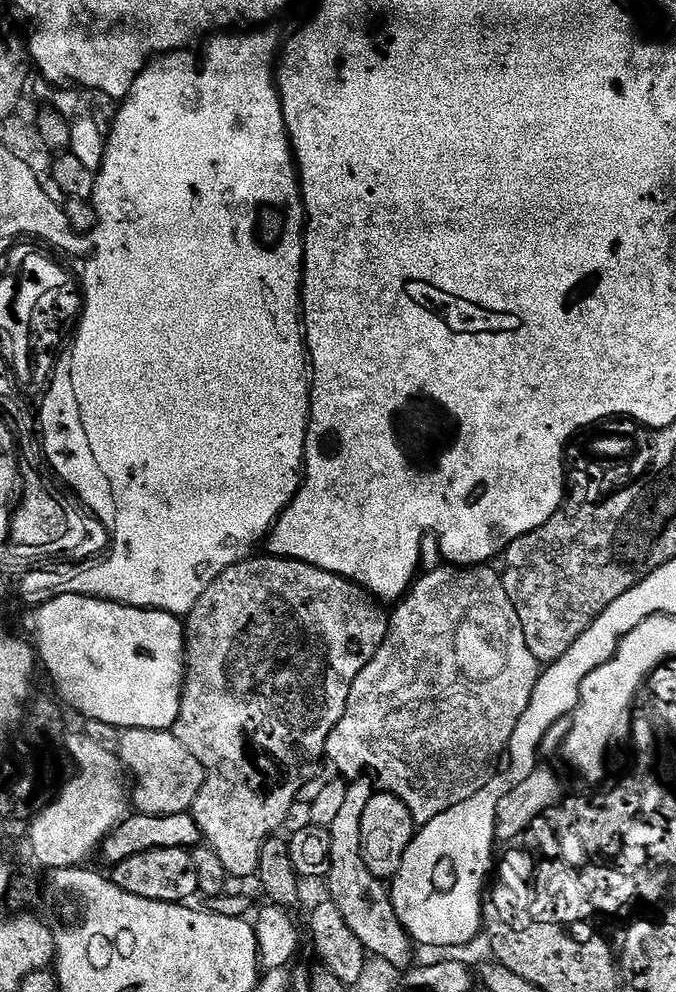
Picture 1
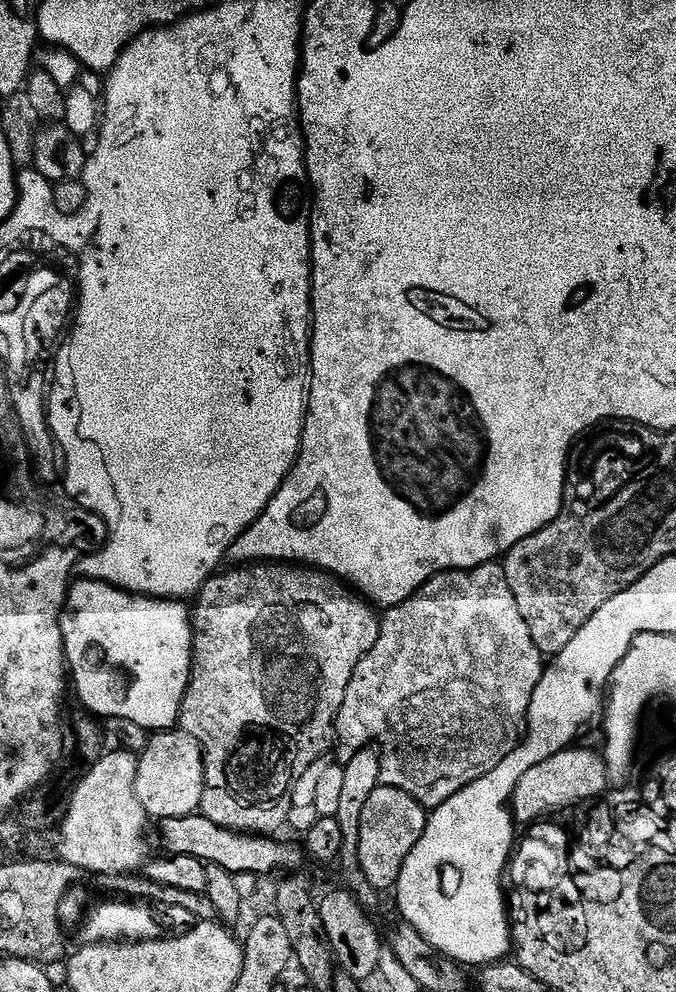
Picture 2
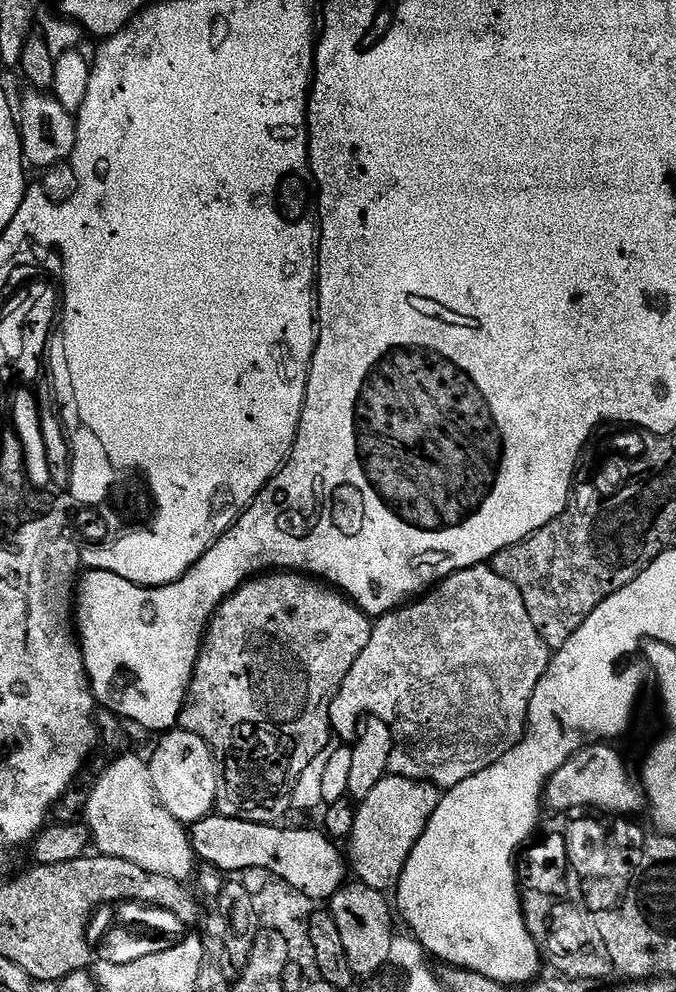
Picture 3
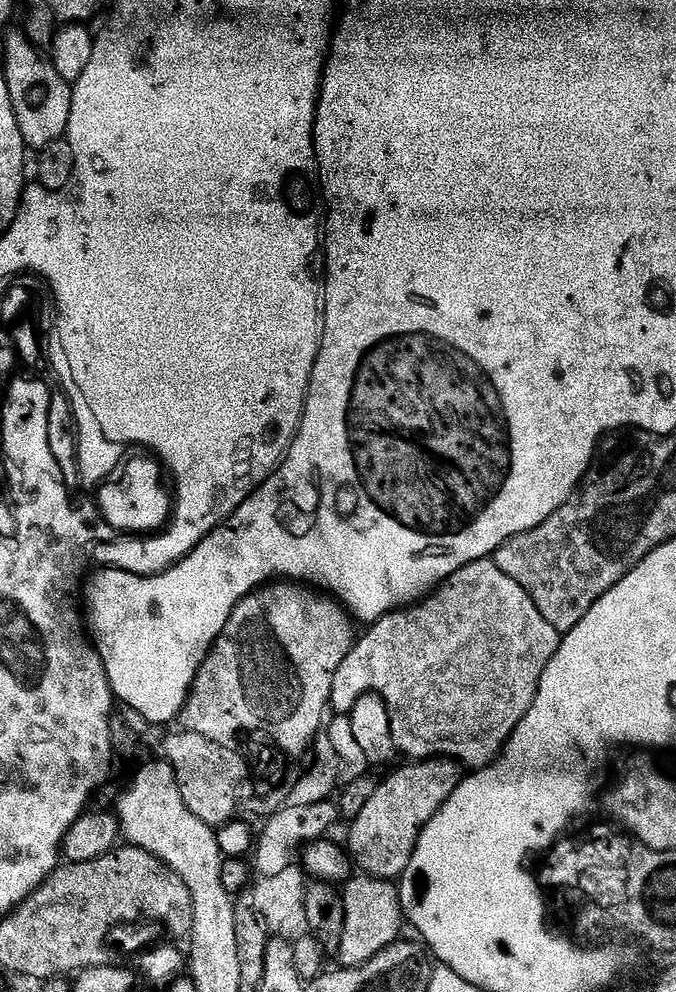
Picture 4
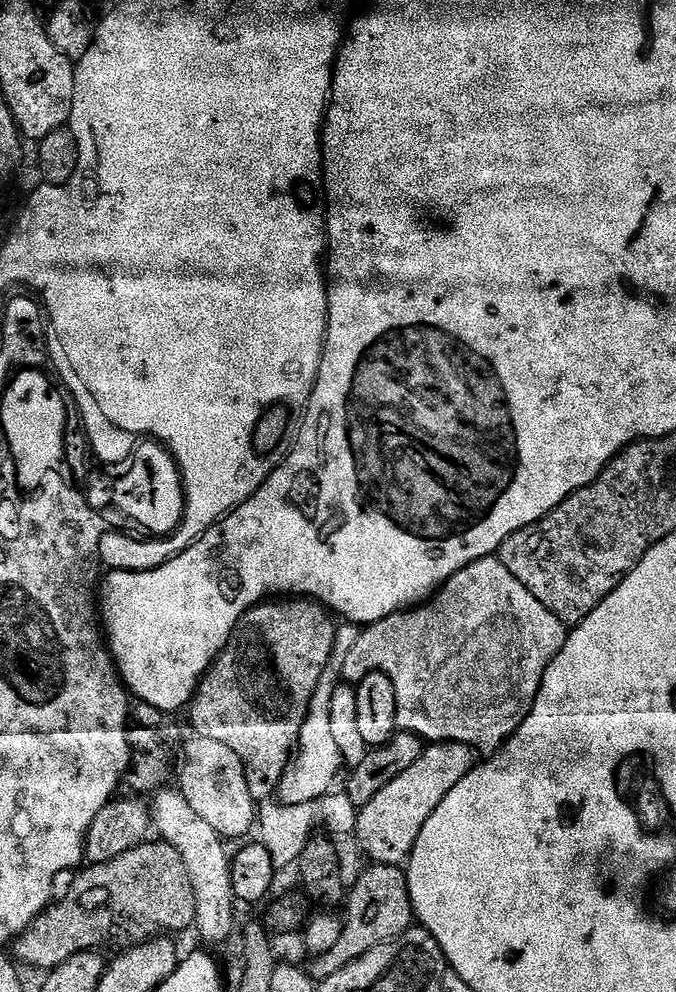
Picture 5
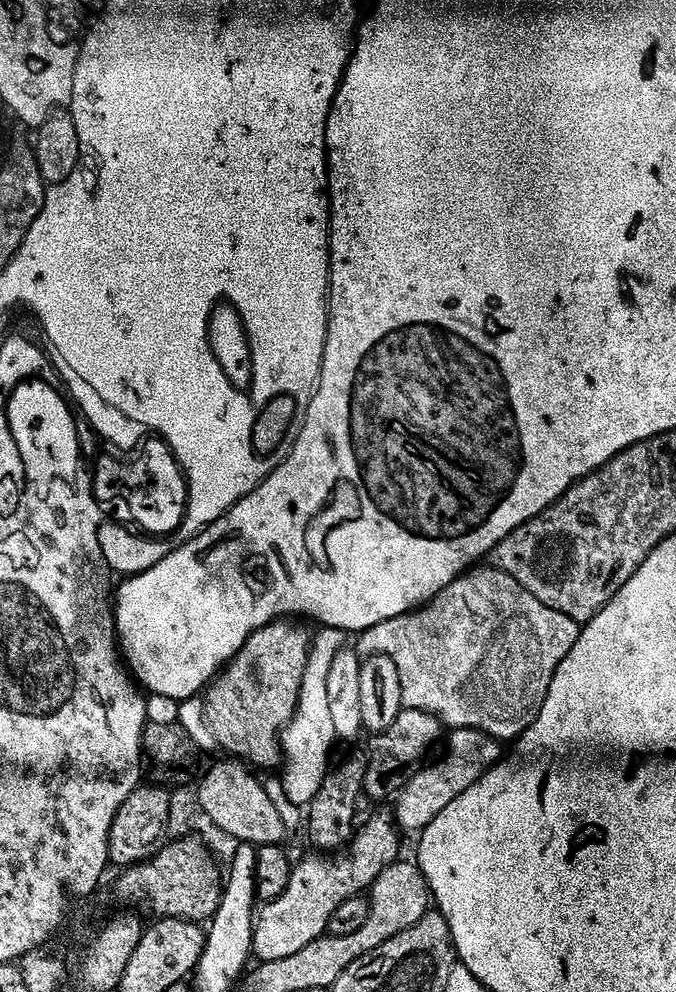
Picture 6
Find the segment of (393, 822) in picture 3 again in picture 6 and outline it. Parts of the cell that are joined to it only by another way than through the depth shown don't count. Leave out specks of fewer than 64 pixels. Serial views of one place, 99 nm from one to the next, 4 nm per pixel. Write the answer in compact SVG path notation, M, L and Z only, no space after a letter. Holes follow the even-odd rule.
M458 728L447 733L446 744L447 740L448 749L445 750L444 757L441 760L434 761L433 759L425 763L416 775L410 777L408 783L395 797L394 819L401 833L419 834L423 832L426 826L430 826L430 822L434 822L434 818L438 818L438 814L442 814L442 810L446 810L446 806L450 806L450 802L454 802L454 798L470 790L474 782L481 780L502 759L501 741L482 730Z

